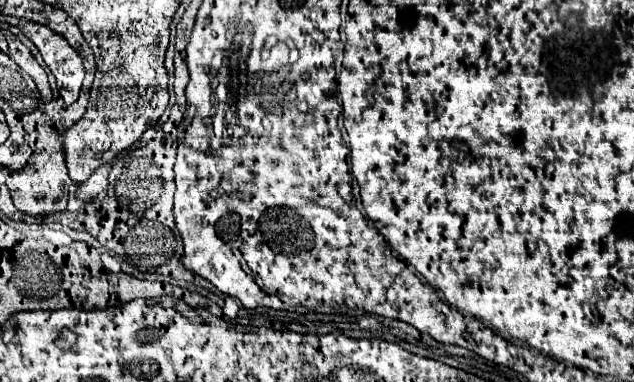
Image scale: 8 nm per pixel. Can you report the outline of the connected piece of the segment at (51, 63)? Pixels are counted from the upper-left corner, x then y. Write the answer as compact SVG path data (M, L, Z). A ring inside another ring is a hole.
M26 19L20 20L19 23L19 29L35 43L45 65L55 75L61 99L67 105L75 103L86 74L81 55L65 41L63 35L51 31L49 27Z

